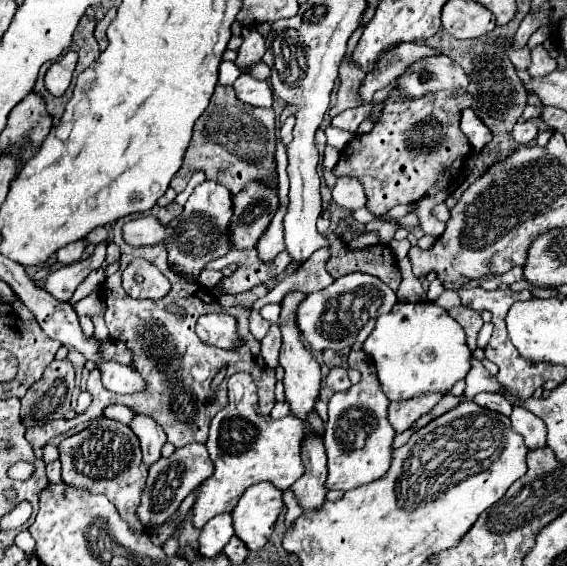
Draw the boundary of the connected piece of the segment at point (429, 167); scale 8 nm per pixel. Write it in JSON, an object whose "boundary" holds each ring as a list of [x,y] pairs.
{"boundary":[[[436,91],[414,101],[390,99],[374,129],[366,135],[354,135],[344,147],[334,175],[356,177],[366,191],[366,207],[376,215],[384,215],[400,203],[416,203],[436,183],[458,181],[466,157],[472,153],[470,141],[460,129],[462,111],[470,105],[472,95],[464,91],[462,95]]]}

